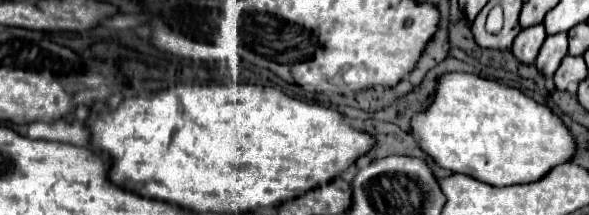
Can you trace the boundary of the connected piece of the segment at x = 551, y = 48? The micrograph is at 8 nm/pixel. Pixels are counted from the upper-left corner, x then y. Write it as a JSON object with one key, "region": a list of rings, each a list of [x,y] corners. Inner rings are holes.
{"region":[[[558,33],[558,35],[548,35],[538,57],[536,57],[536,67],[540,73],[546,77],[552,77],[554,71],[558,69],[560,61],[568,53],[568,33]]]}

